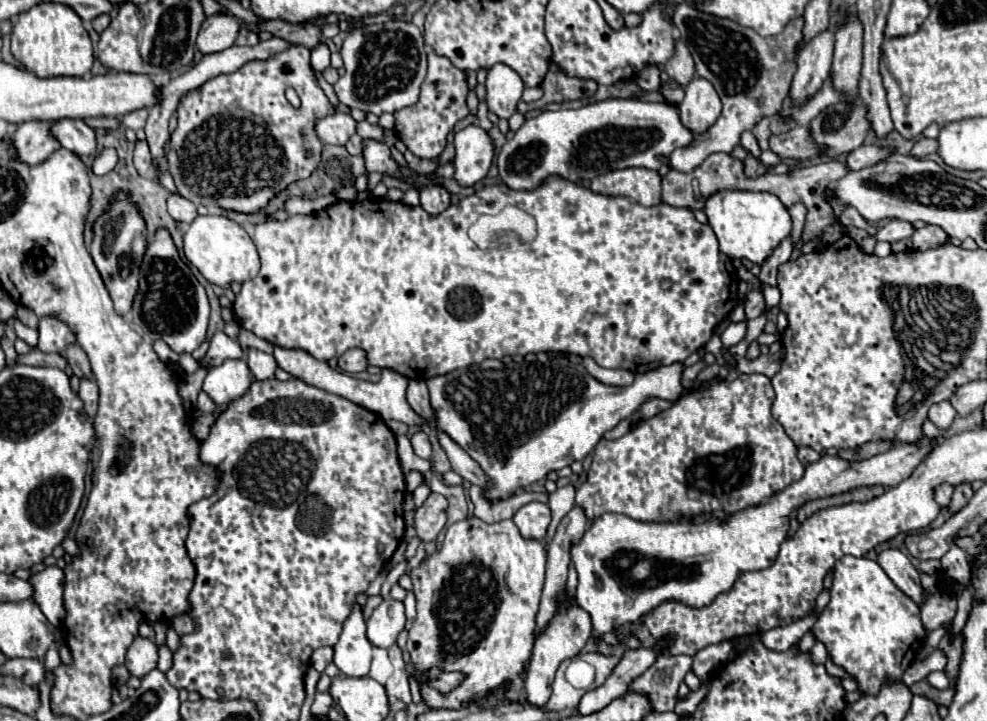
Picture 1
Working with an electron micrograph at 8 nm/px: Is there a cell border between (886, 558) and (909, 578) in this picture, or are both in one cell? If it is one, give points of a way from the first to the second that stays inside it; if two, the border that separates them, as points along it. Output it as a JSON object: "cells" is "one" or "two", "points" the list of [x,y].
{"cells":"one","points":[[902,580]]}

